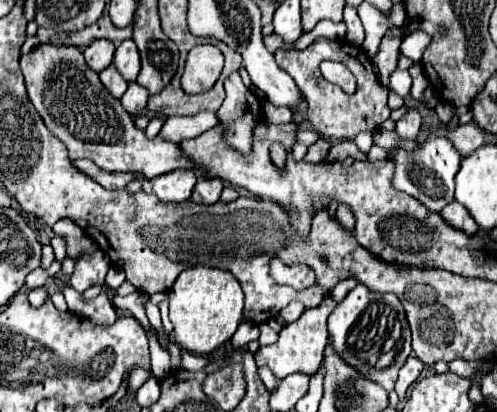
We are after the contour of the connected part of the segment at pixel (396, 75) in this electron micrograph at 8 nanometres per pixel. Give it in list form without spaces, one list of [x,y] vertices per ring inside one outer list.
[[[394,70],[390,76],[390,90],[394,90],[398,96],[406,98],[410,94],[410,74],[407,70]]]

